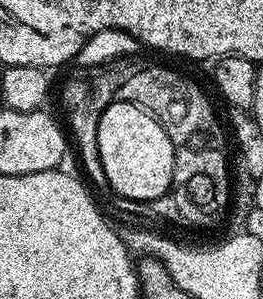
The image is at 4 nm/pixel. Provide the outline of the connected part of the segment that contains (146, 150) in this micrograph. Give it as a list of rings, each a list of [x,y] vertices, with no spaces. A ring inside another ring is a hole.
[[[117,99],[106,107],[98,123],[98,151],[108,180],[107,188],[128,201],[151,203],[172,186],[177,146],[159,123],[134,103]]]

